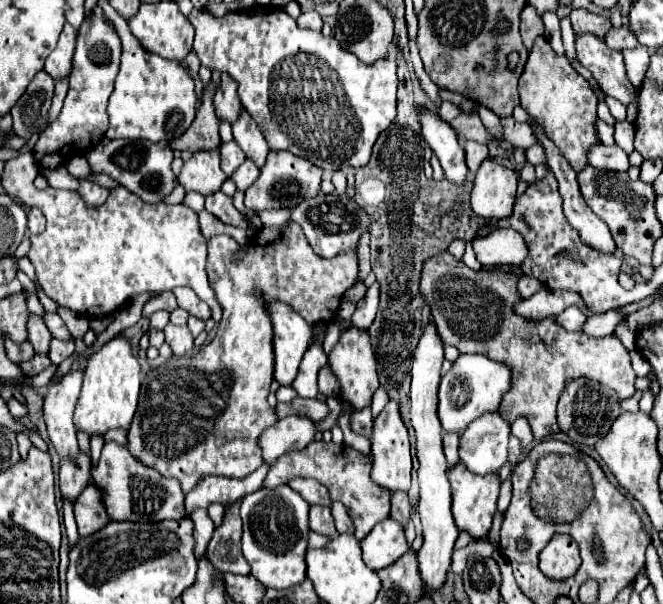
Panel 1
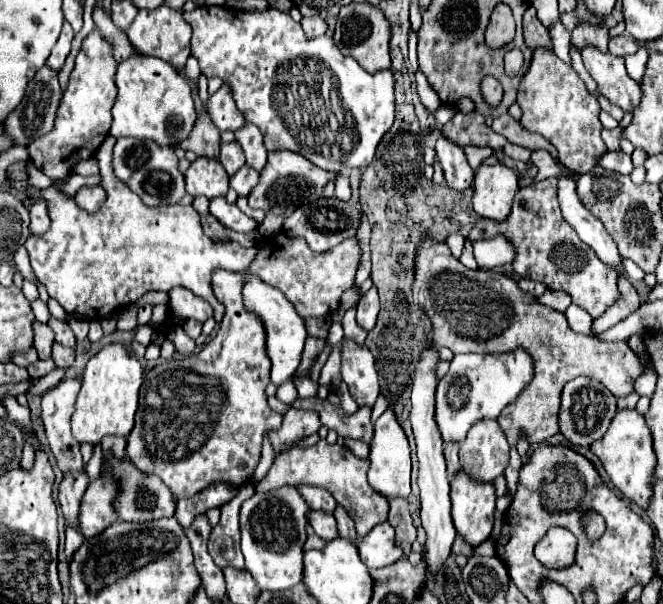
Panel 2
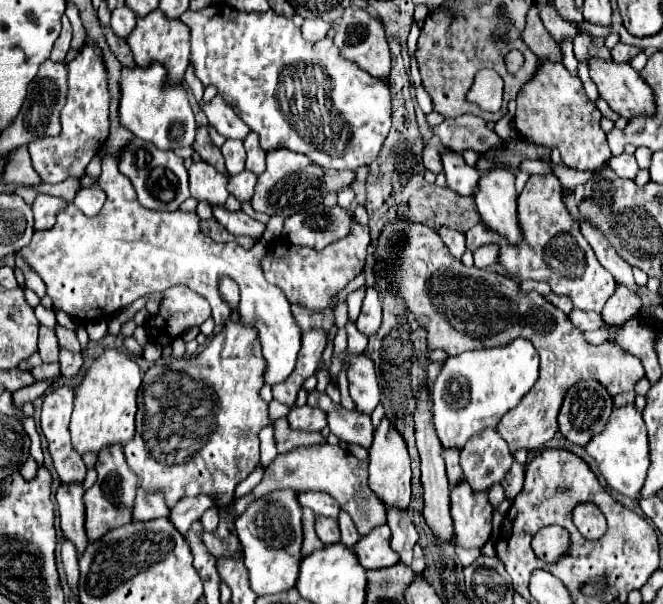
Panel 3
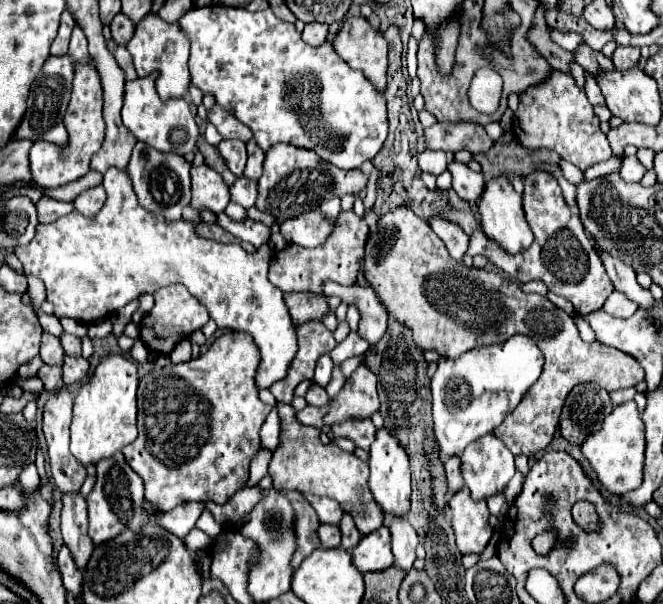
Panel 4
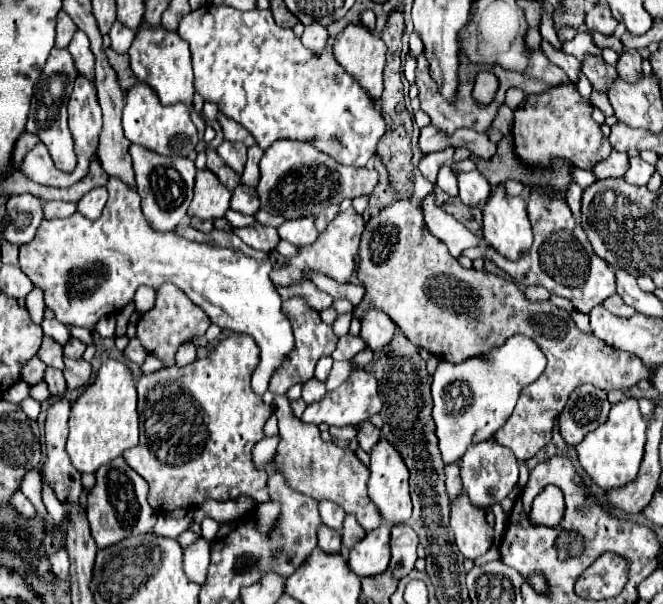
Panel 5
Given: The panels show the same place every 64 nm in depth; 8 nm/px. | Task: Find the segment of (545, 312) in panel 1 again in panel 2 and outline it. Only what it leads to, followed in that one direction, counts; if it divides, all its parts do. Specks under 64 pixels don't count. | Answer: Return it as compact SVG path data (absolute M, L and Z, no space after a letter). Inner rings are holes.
M548 290L544 296L540 296L540 298L538 298L538 302L542 302L544 306L554 308L554 310L558 310L558 312L564 312L564 310L572 304L572 298L570 298L570 294Z

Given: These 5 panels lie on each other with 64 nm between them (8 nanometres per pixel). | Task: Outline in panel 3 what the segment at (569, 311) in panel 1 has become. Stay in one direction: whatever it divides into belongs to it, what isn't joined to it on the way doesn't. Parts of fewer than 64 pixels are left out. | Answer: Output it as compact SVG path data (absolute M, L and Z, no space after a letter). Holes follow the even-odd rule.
M572 310L568 314L568 318L572 320L572 324L580 330L604 330L604 328L612 328L610 324L604 322L602 314L592 314L592 312L582 312L582 310Z

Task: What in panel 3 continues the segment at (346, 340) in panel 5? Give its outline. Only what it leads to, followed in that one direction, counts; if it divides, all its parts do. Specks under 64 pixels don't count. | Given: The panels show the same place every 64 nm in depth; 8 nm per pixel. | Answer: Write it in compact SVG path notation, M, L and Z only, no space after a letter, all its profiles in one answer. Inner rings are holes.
M352 322L346 324L346 332L348 332L348 346L344 352L338 354L340 362L344 362L348 354L362 354L366 350L366 344L368 344L368 338L364 334L360 334Z

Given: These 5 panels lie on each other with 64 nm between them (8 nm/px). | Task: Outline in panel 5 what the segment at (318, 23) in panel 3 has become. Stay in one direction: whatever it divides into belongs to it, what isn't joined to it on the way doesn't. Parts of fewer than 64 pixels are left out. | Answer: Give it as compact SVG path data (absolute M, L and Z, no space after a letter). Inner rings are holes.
M308 24L304 28L304 34L302 34L302 44L312 50L314 54L320 54L324 48L326 48L326 42L328 42L328 32L326 28L322 28L320 24Z

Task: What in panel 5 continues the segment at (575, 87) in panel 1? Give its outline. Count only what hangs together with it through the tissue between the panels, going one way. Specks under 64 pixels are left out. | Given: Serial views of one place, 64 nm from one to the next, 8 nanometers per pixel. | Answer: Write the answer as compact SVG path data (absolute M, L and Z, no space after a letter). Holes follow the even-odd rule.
M558 86L544 94L528 96L514 110L514 154L518 162L536 172L552 172L552 164L556 158L570 160L574 166L582 170L592 170L592 166L612 152L612 146L604 138L600 126L590 116L592 106L584 102L574 86ZM530 100L538 100L542 106L528 106Z

